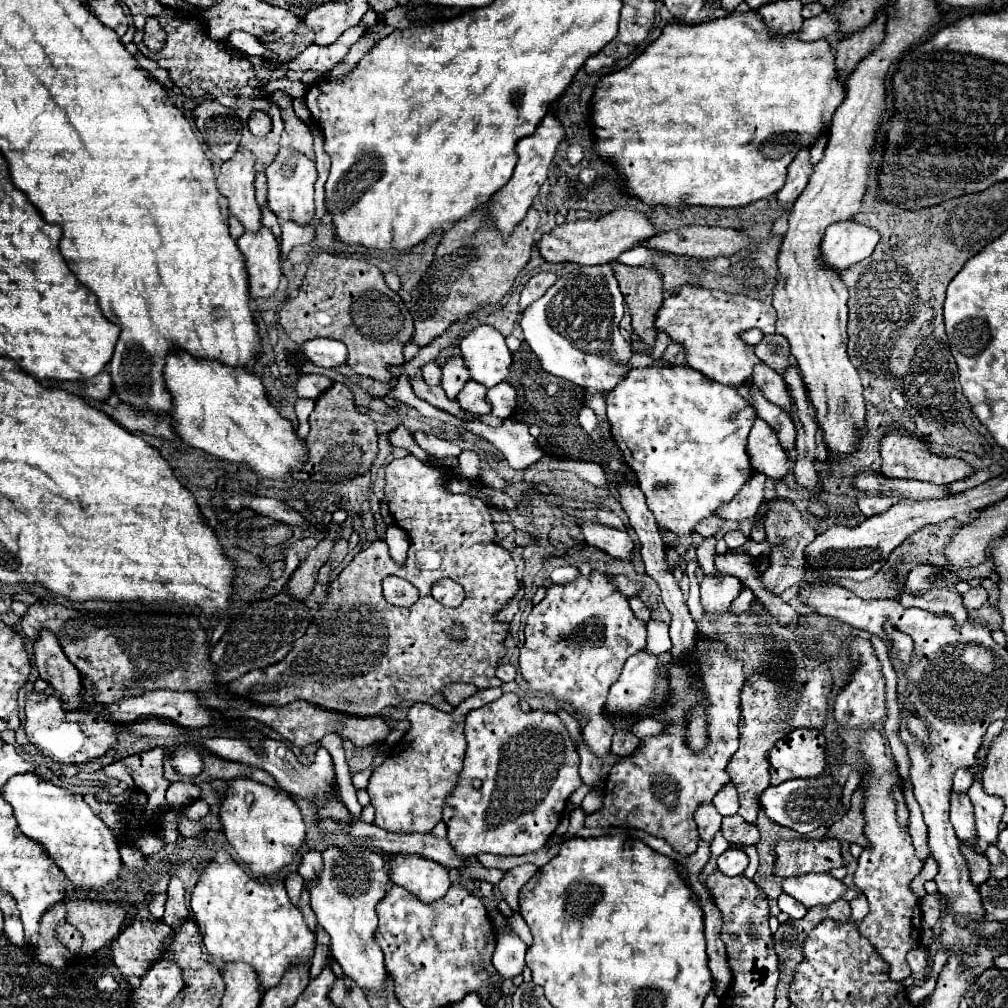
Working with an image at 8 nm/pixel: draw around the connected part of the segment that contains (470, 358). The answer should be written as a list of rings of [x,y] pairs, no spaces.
[[[480,325],[470,331],[460,343],[460,355],[474,381],[486,389],[496,387],[508,377],[512,355],[500,331],[490,325]]]

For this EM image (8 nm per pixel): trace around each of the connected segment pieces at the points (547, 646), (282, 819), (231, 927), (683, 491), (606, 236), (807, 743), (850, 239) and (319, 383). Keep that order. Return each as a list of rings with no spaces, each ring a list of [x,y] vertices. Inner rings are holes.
[[[592,571],[590,577],[578,575],[568,583],[554,583],[548,587],[546,597],[528,615],[524,635],[526,641],[520,649],[520,669],[524,679],[530,683],[530,689],[552,693],[556,699],[570,703],[572,709],[582,711],[588,717],[587,725],[582,731],[588,748],[598,757],[610,755],[614,727],[610,727],[608,719],[604,719],[602,707],[606,703],[608,689],[620,677],[626,659],[636,651],[642,651],[646,645],[646,625],[632,613],[628,597],[620,595],[612,583],[612,577],[600,571]]]
[[[236,777],[228,781],[228,789],[220,807],[220,821],[224,825],[228,843],[248,865],[250,873],[260,879],[280,873],[288,861],[294,861],[306,837],[306,825],[294,799],[248,777]]]
[[[218,851],[212,857],[212,861],[204,867],[204,871],[200,873],[198,883],[192,889],[190,907],[198,921],[208,955],[216,961],[246,961],[246,963],[250,963],[256,969],[258,981],[264,989],[280,983],[282,975],[292,965],[306,965],[306,963],[310,965],[312,963],[316,937],[308,929],[300,909],[296,905],[292,905],[284,883],[282,881],[274,881],[274,883],[256,881],[224,851]]]
[[[688,365],[648,367],[632,369],[628,377],[608,395],[608,421],[614,441],[638,477],[638,487],[646,497],[648,509],[654,513],[660,525],[678,535],[674,549],[666,551],[666,561],[670,567],[676,567],[684,557],[684,549],[692,543],[694,523],[714,515],[714,511],[722,503],[728,503],[750,479],[752,465],[746,451],[746,439],[756,421],[756,411],[738,395],[736,389],[716,383]],[[658,483],[670,485],[658,489]]]
[[[616,209],[596,221],[566,221],[556,225],[550,233],[544,233],[536,241],[540,257],[548,263],[576,263],[576,265],[602,265],[612,263],[620,253],[636,247],[644,239],[658,233],[644,213],[634,209]]]
[[[796,729],[770,751],[770,783],[806,779],[824,773],[826,739],[818,729]]]
[[[856,221],[832,223],[822,241],[822,261],[826,265],[834,265],[836,271],[844,271],[870,257],[878,241],[880,233],[874,227]]]
[[[302,375],[296,381],[296,393],[298,397],[306,397],[306,399],[316,399],[320,393],[324,393],[328,387],[332,385],[332,381],[328,377],[322,375]]]

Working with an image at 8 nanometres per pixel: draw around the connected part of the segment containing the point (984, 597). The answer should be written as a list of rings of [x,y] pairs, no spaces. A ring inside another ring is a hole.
[[[972,587],[970,591],[966,591],[966,593],[962,595],[962,601],[964,601],[964,607],[966,607],[968,611],[972,611],[972,609],[982,607],[982,605],[988,601],[988,593],[986,593],[984,587]]]

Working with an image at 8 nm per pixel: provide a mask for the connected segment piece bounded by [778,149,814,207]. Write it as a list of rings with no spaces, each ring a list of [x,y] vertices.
[[[802,149],[800,153],[796,153],[794,161],[788,165],[788,177],[784,187],[778,191],[778,201],[782,207],[792,205],[798,195],[804,191],[804,187],[808,185],[808,177],[812,173],[812,161],[810,161],[810,151]]]

